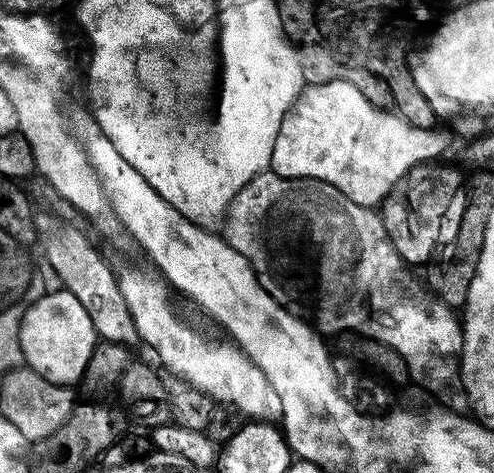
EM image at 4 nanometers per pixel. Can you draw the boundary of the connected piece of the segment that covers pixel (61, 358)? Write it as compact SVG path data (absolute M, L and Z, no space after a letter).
M66 289L58 290L48 290L45 295L28 306L20 322L20 349L26 366L36 371L38 375L43 375L54 383L75 385L82 380L89 365L89 357L95 352L97 336L93 329L93 321L89 321L89 313L85 313L85 305L81 305L81 301L77 301L77 297L73 297L73 293L69 293Z

